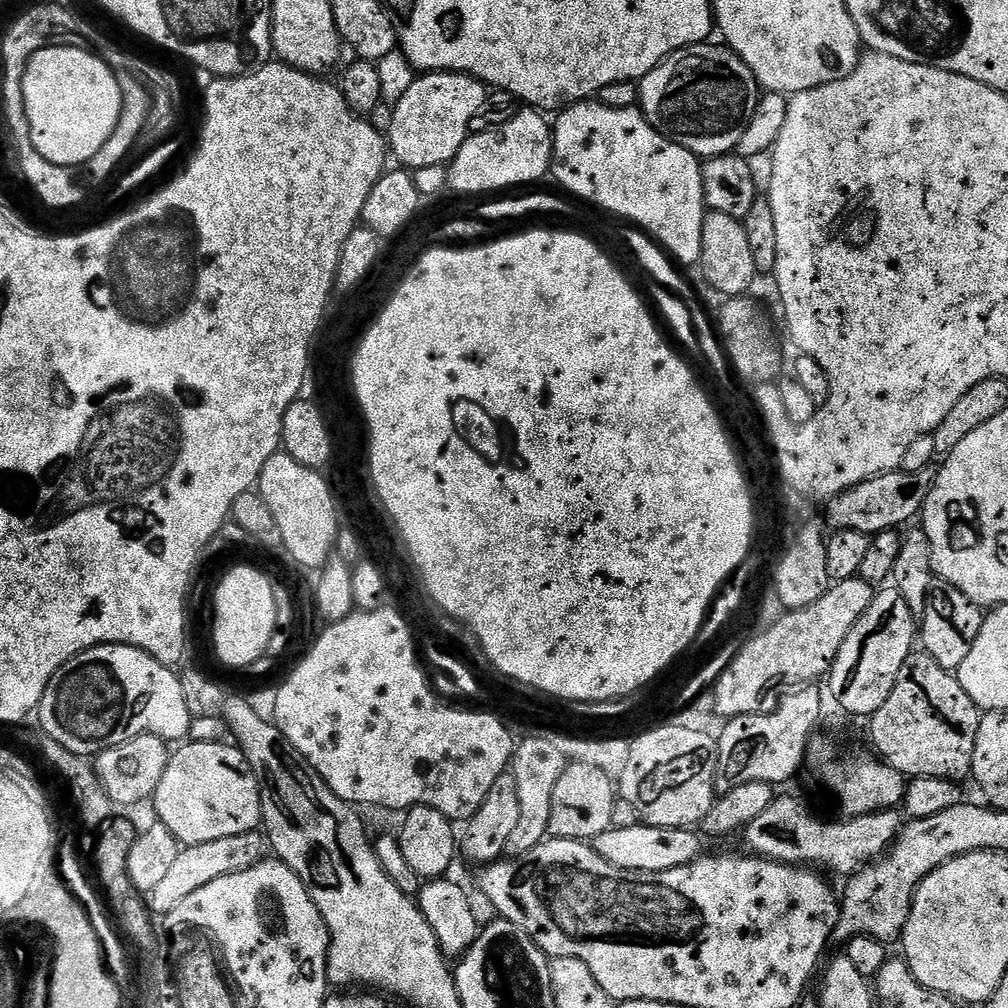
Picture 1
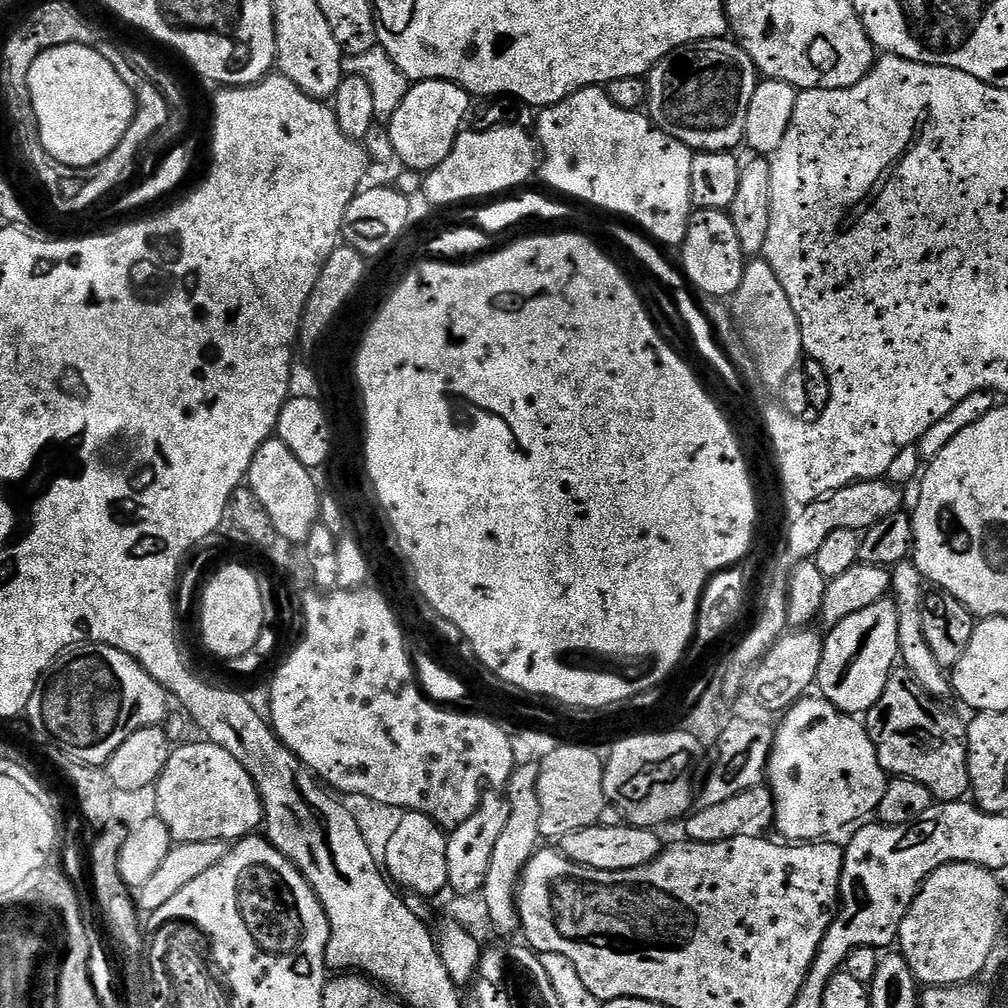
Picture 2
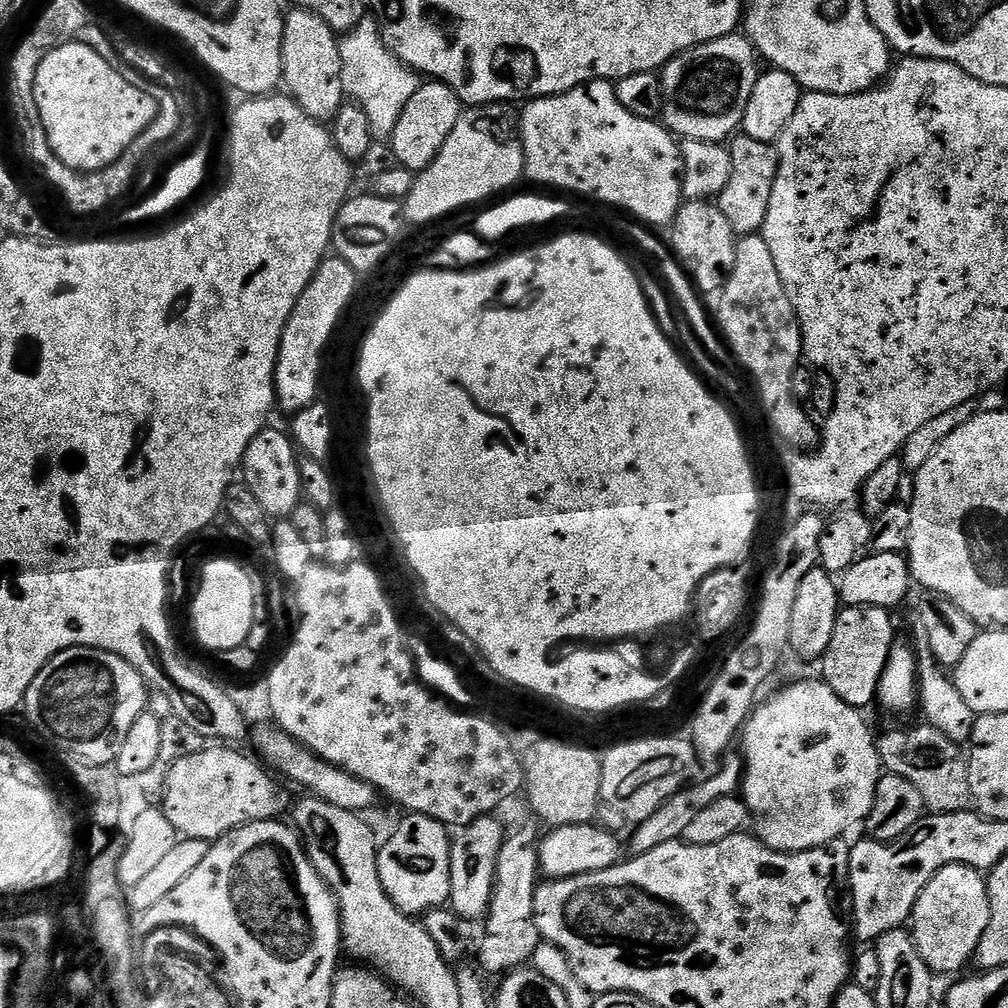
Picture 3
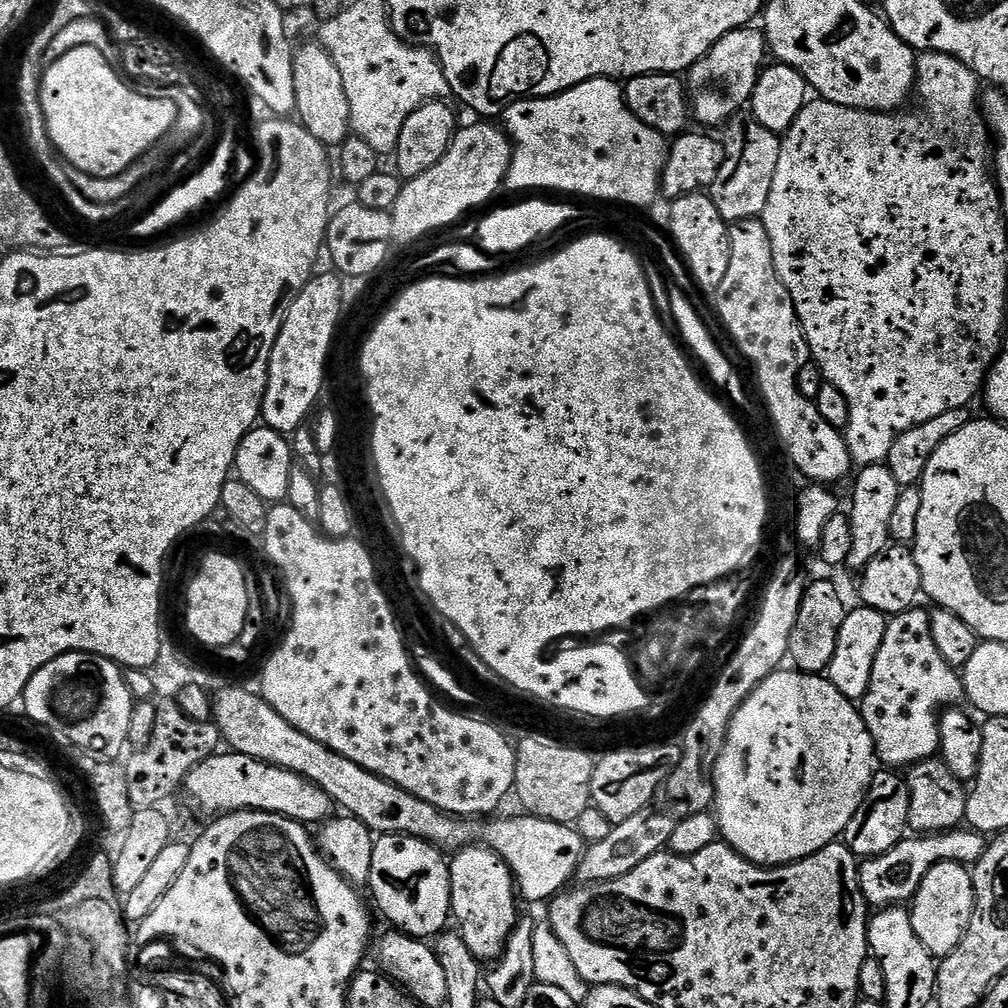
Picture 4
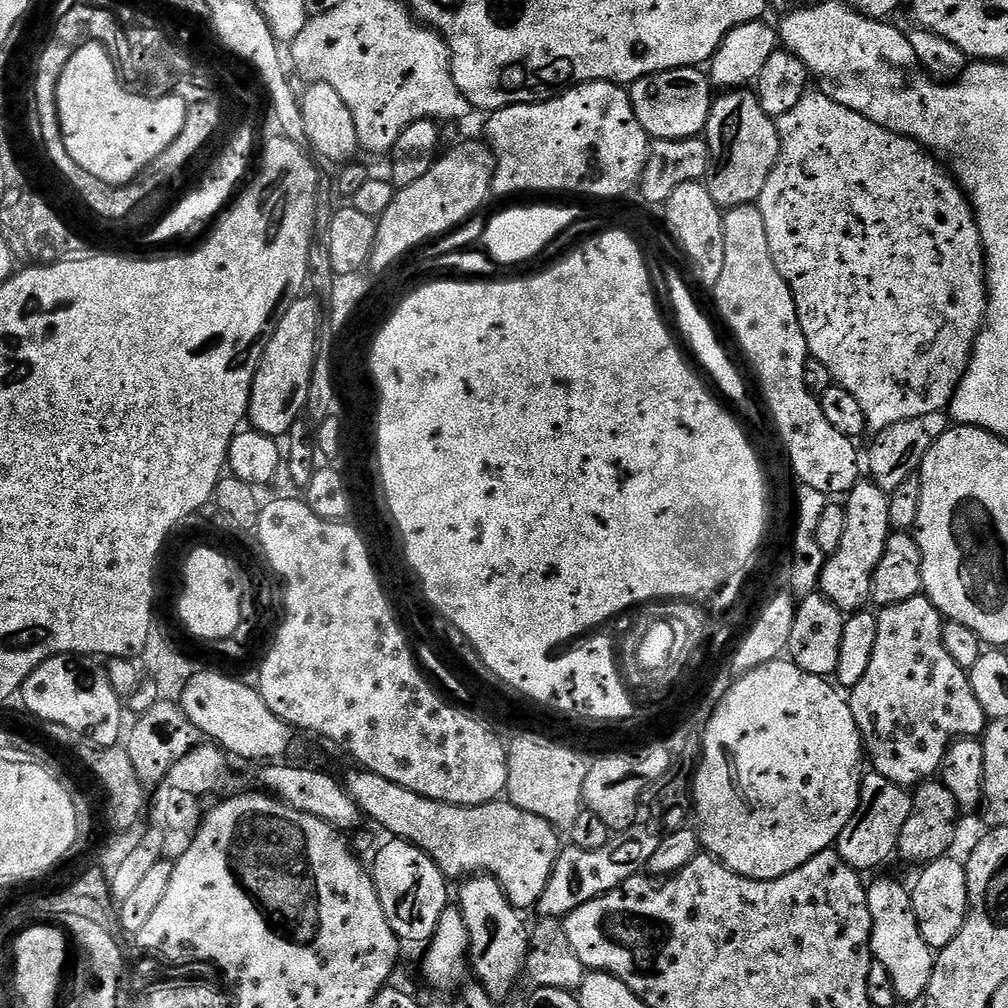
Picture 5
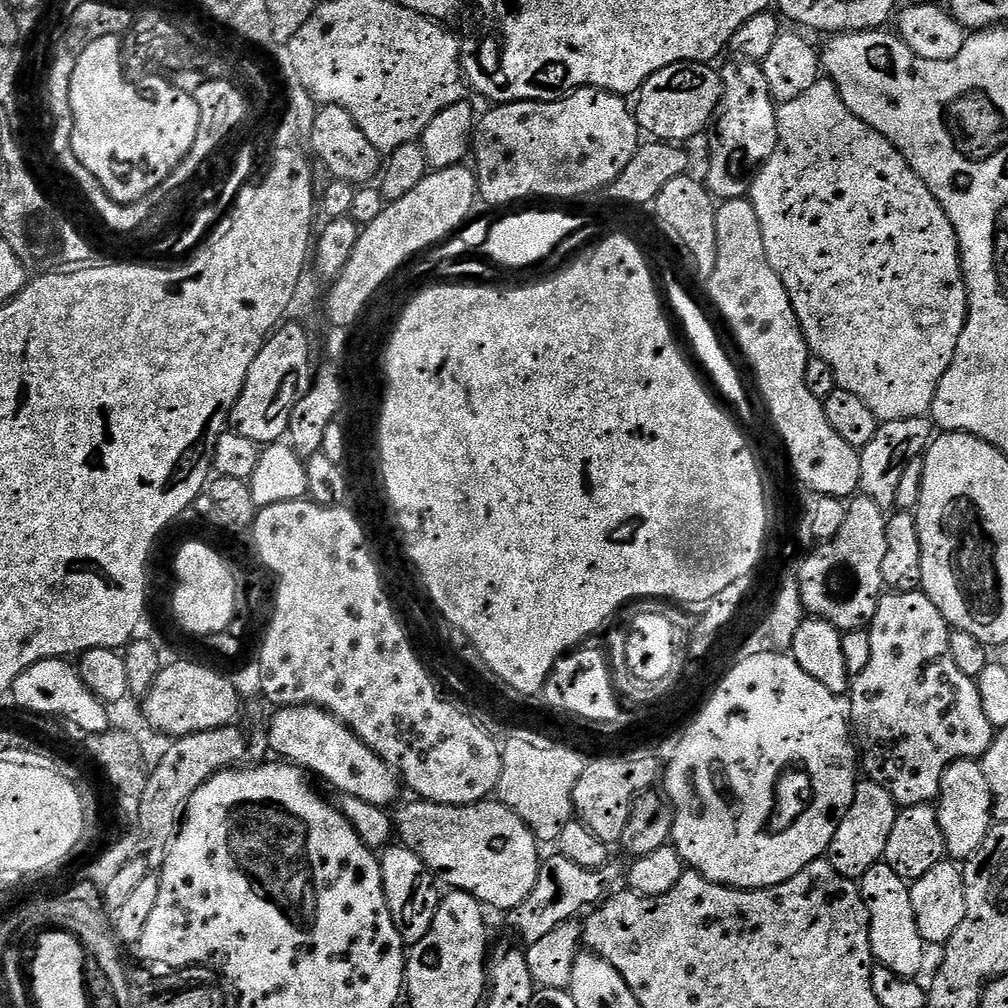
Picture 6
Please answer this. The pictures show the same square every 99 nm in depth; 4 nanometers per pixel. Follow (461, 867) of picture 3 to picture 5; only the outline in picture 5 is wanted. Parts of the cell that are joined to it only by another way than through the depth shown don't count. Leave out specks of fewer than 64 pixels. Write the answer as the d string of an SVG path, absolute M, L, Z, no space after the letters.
M473 876L465 879L459 888L458 907L468 930L468 963L471 971L478 983L488 991L490 999L507 1001L513 995L511 992L515 990L520 975L523 977L526 972L530 928L524 925L520 917L523 916L521 909L515 908L510 898L506 898L502 886L493 876Z

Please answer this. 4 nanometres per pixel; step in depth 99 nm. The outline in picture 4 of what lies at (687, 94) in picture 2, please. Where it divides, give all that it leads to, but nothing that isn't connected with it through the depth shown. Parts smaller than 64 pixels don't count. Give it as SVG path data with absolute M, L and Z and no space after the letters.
M749 26L739 28L730 34L726 34L719 40L716 45L709 50L704 57L695 64L686 76L686 91L690 97L690 112L694 117L695 123L700 126L708 126L704 124L717 124L723 126L727 124L728 119L737 115L741 111L740 108L749 103L752 98L752 91L756 85L756 80L759 78L762 69L765 67L766 59L766 41L764 33L759 27Z

